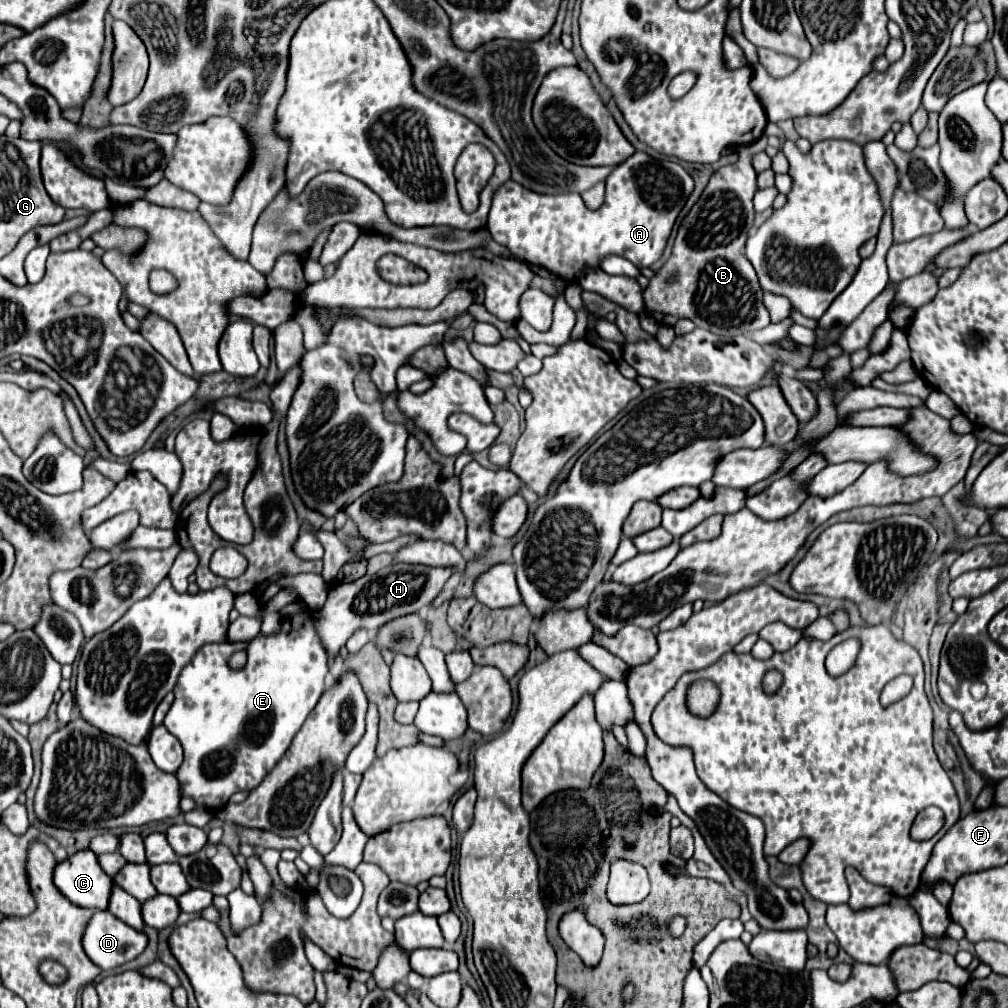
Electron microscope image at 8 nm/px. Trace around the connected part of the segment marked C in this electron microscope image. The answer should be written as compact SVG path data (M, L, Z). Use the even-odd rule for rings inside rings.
M76 852L54 866L54 886L76 906L106 910L112 890L112 878L102 872L96 854Z

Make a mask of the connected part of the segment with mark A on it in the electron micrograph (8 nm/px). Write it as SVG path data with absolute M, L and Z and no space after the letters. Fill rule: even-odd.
M634 152L622 164L618 164L612 174L606 178L606 202L598 210L588 210L580 198L580 194L536 194L514 180L502 184L492 200L492 208L488 214L488 232L492 238L506 246L518 258L540 264L554 272L556 276L568 280L570 284L578 284L584 268L598 268L600 260L608 254L622 256L630 260L636 268L652 266L664 252L666 240L672 232L672 226L686 204L686 198L694 190L692 176L676 162L654 158L646 152Z

